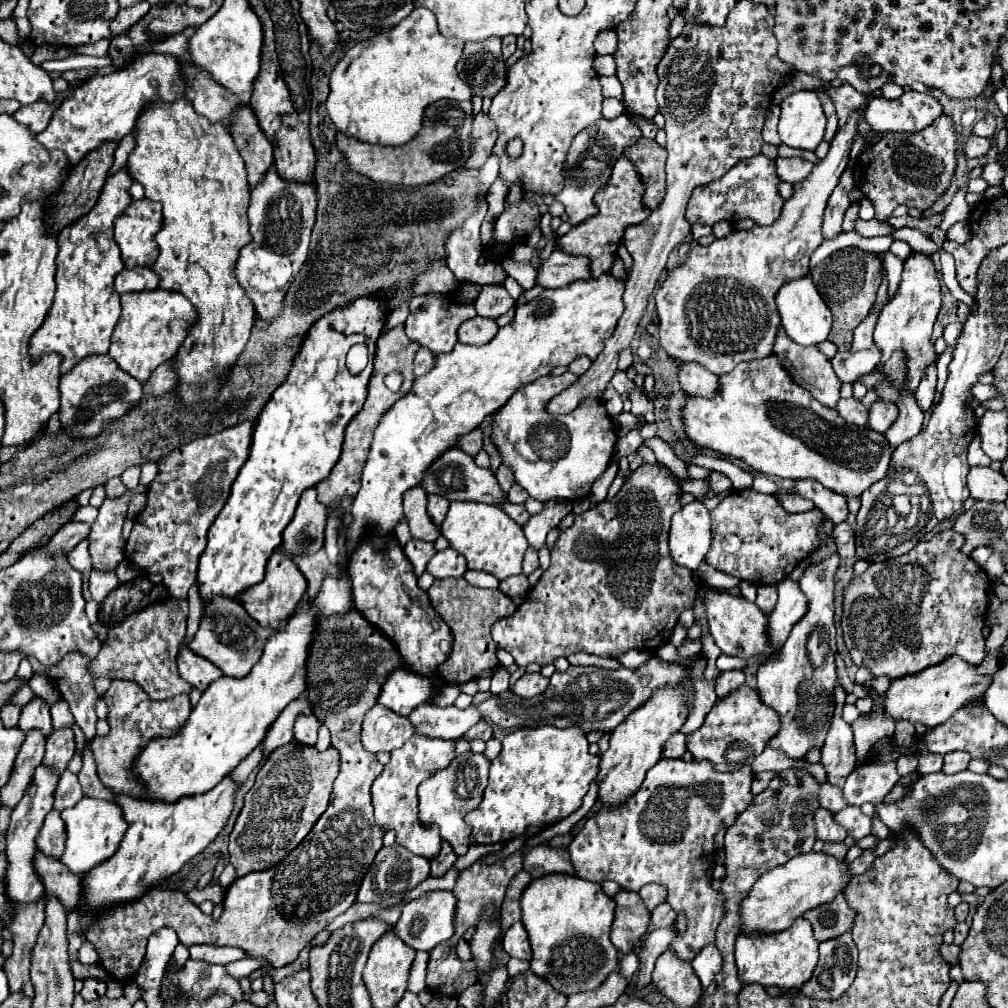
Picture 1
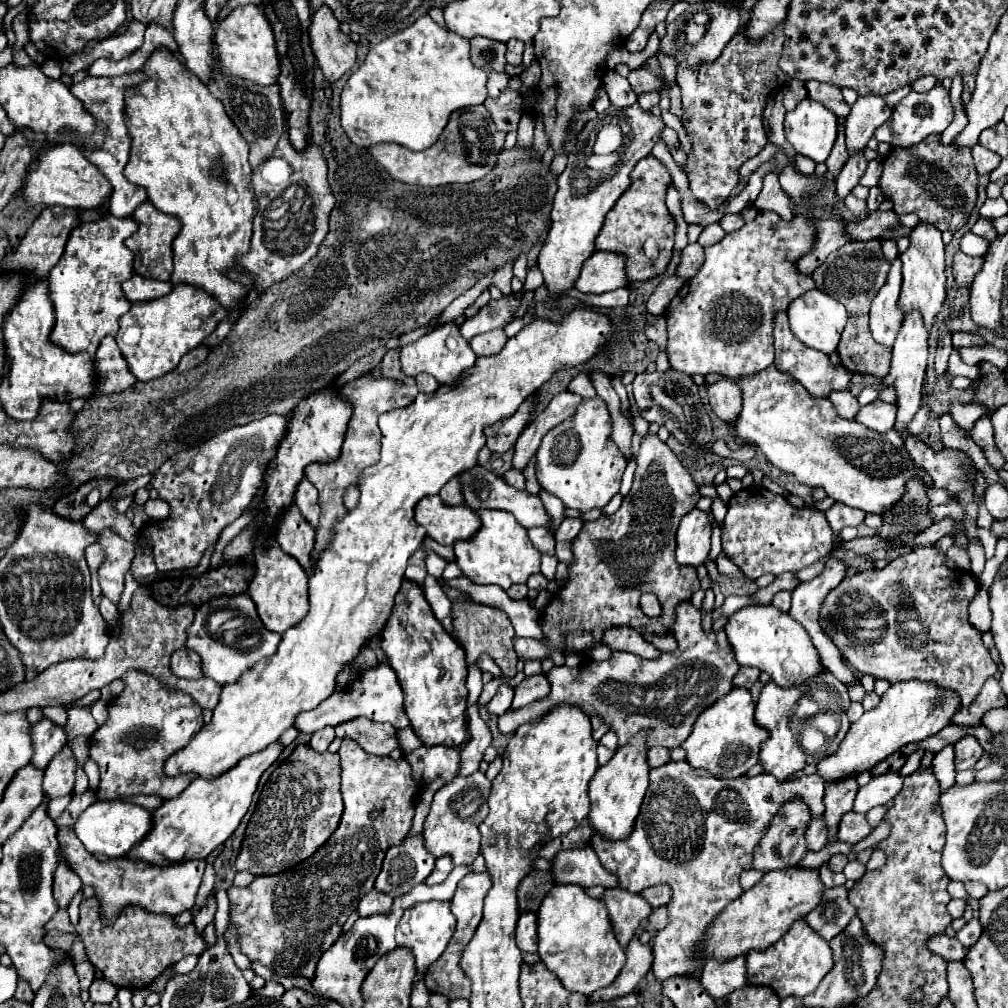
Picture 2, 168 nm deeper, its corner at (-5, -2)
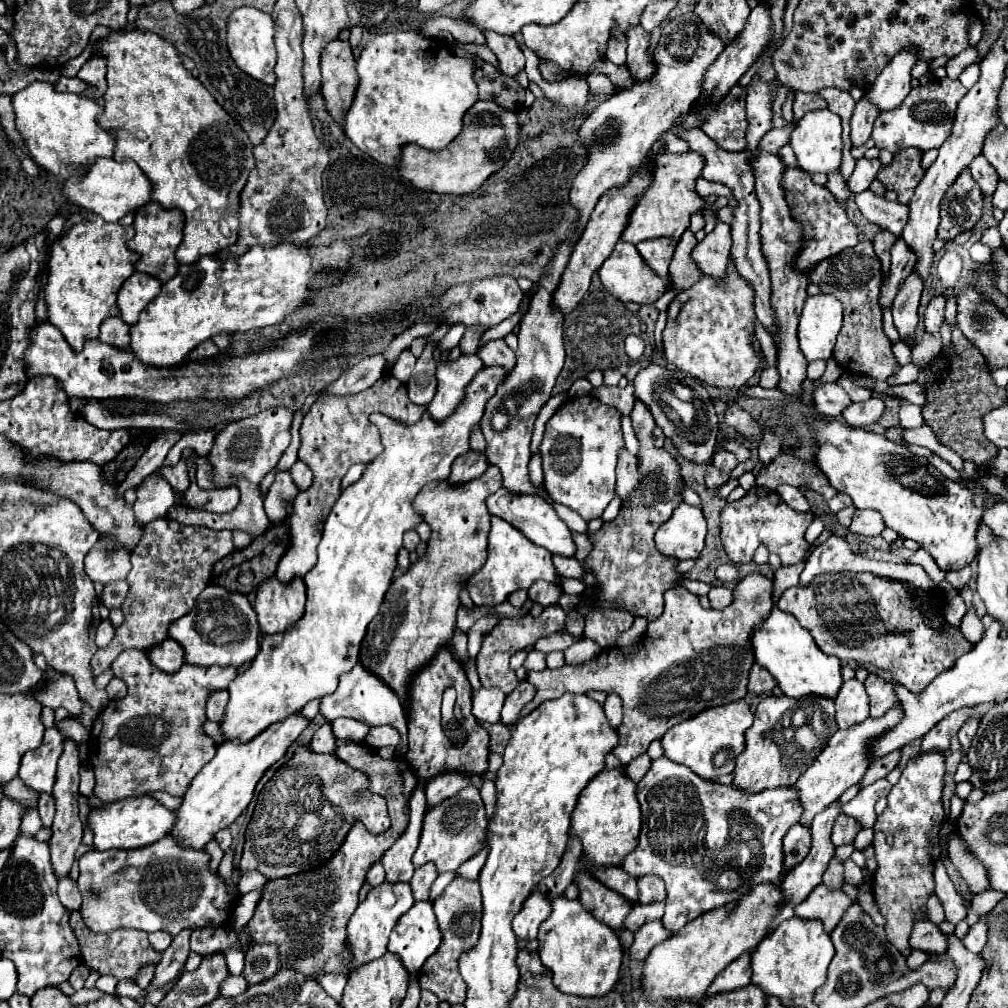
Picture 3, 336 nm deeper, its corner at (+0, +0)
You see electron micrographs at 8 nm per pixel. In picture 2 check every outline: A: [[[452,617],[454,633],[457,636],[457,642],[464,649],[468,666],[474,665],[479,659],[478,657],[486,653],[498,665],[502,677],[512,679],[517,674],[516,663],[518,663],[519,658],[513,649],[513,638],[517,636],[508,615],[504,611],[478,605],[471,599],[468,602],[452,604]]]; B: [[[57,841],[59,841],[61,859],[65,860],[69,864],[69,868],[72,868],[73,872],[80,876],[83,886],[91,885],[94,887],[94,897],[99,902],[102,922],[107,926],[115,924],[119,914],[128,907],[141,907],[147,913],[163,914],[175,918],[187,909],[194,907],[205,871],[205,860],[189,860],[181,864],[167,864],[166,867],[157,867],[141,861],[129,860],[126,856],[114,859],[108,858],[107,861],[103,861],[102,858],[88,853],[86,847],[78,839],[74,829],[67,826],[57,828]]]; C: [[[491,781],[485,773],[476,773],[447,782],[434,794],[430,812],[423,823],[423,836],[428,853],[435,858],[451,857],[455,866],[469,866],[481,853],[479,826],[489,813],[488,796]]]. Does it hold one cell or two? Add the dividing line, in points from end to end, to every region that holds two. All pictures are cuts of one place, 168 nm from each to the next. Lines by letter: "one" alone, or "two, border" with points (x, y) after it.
A: one
B: one
C: one

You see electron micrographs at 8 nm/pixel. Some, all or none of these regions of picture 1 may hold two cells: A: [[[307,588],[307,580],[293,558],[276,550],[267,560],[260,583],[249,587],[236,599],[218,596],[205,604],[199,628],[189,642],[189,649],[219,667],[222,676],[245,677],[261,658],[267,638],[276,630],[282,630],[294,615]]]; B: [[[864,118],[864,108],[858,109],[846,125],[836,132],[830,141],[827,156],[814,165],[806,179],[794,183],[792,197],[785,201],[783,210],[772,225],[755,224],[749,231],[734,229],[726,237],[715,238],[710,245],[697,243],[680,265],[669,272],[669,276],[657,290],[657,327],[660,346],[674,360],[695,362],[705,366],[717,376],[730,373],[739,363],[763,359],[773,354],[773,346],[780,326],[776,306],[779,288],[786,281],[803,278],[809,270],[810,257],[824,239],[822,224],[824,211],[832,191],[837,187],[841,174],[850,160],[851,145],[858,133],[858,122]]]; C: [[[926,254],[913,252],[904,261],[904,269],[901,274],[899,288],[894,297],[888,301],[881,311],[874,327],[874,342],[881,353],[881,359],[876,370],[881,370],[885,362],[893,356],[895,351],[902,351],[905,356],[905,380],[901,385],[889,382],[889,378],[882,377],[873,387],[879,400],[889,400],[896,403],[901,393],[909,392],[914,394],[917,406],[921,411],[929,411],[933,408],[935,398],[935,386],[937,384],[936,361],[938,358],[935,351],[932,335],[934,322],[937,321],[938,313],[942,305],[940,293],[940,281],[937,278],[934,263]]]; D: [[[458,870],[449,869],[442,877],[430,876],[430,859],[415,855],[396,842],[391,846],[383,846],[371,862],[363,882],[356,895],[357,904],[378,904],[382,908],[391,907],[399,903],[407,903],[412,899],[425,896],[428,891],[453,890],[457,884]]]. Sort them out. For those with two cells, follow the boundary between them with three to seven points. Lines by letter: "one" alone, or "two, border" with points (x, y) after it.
A: two, border (238, 597), (243, 609), (249, 615), (262, 626), (275, 630)
B: one
C: two, border (934, 364), (932, 363), (923, 372), (922, 378), (915, 387), (914, 394)
D: two, border (430, 876), (427, 876), (409, 890), (403, 896), (403, 901)

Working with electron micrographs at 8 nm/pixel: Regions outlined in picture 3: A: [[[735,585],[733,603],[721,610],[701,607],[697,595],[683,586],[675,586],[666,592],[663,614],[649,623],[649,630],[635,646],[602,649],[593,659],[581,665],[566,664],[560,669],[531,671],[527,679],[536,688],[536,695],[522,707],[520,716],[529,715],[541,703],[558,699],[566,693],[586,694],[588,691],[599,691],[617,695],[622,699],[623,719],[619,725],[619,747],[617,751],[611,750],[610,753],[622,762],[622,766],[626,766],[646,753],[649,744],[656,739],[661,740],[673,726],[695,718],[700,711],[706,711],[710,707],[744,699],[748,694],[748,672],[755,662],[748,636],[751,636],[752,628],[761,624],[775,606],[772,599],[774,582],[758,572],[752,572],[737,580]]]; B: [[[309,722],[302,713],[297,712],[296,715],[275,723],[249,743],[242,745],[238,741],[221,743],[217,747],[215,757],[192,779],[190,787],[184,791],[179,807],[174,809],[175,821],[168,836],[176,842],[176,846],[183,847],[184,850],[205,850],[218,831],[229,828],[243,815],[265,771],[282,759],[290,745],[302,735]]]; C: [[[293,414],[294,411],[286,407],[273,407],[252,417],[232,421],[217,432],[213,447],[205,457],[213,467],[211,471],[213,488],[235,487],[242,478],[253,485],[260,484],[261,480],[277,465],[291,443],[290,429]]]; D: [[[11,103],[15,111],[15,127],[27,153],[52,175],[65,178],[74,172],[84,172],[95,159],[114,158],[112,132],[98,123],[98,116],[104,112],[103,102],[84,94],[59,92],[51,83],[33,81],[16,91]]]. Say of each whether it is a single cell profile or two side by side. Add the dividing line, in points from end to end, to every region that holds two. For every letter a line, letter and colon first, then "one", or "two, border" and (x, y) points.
A: one
B: one
C: one
D: one

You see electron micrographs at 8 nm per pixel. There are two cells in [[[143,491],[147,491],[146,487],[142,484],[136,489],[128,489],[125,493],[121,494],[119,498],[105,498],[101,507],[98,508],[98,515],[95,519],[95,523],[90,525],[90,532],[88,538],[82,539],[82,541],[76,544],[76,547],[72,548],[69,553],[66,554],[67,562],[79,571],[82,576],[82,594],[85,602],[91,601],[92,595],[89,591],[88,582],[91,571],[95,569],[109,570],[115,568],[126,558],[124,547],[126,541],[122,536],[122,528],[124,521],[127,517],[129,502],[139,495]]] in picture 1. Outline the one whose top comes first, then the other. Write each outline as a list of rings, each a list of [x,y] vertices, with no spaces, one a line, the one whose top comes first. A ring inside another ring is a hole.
[[[142,484],[136,489],[128,489],[119,498],[105,498],[95,523],[90,525],[88,535],[89,554],[95,569],[109,570],[115,568],[126,558],[124,547],[126,541],[122,536],[122,528],[127,517],[129,502],[143,491]]]
[[[88,538],[76,544],[69,553],[66,554],[67,562],[79,571],[82,576],[82,594],[85,602],[91,601],[92,595],[89,591],[88,582],[91,571],[94,569],[92,565],[91,555],[89,554]]]

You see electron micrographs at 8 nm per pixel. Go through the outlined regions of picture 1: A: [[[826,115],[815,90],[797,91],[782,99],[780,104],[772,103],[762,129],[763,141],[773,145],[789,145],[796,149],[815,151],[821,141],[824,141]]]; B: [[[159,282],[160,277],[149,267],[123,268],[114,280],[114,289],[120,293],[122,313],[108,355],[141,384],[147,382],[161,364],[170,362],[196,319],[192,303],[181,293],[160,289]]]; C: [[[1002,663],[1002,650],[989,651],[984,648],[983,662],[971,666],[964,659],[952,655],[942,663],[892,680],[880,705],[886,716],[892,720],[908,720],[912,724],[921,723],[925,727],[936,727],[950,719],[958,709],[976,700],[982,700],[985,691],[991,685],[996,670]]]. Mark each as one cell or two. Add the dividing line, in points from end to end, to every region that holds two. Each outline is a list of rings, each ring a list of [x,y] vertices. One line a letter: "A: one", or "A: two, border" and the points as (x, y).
A: two, border (779, 105), (776, 129), (781, 143)
B: two, border (158, 288), (129, 291), (120, 294)
C: one

